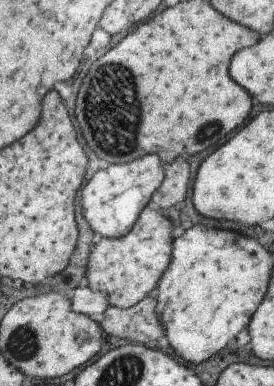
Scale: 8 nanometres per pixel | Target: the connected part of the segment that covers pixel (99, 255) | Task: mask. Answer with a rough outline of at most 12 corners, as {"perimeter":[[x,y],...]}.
{"perimeter":[[144,207],[92,244],[83,274],[110,307],[134,306],[169,263],[170,221]]}

